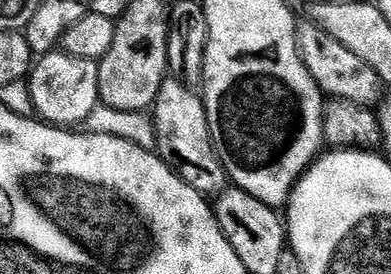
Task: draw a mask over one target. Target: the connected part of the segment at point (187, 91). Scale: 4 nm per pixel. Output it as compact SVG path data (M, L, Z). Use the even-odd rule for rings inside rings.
M175 77L165 79L154 104L154 147L161 159L195 191L219 192L230 183L224 160L212 141L204 100L187 82ZM180 82L180 83L179 83ZM192 90L192 91L191 91Z

